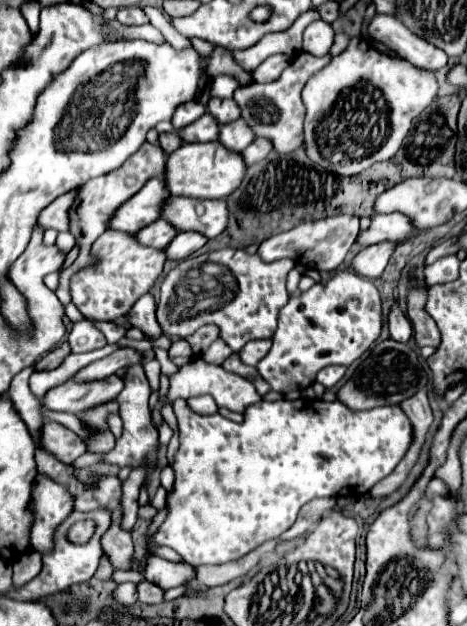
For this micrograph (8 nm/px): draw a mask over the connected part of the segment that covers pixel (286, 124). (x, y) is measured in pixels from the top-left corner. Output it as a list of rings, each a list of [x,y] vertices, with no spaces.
[[[299,52],[291,64],[283,70],[283,74],[279,76],[279,80],[273,80],[269,84],[245,84],[239,86],[233,94],[235,102],[241,106],[241,116],[245,118],[245,122],[249,122],[249,126],[253,126],[257,136],[267,136],[273,138],[275,144],[275,152],[279,154],[289,154],[293,150],[297,150],[299,146],[303,146],[305,136],[303,136],[303,122],[305,122],[305,104],[301,100],[301,90],[305,86],[305,82],[319,72],[323,66],[327,66],[331,62],[331,56],[313,56],[307,52]]]

